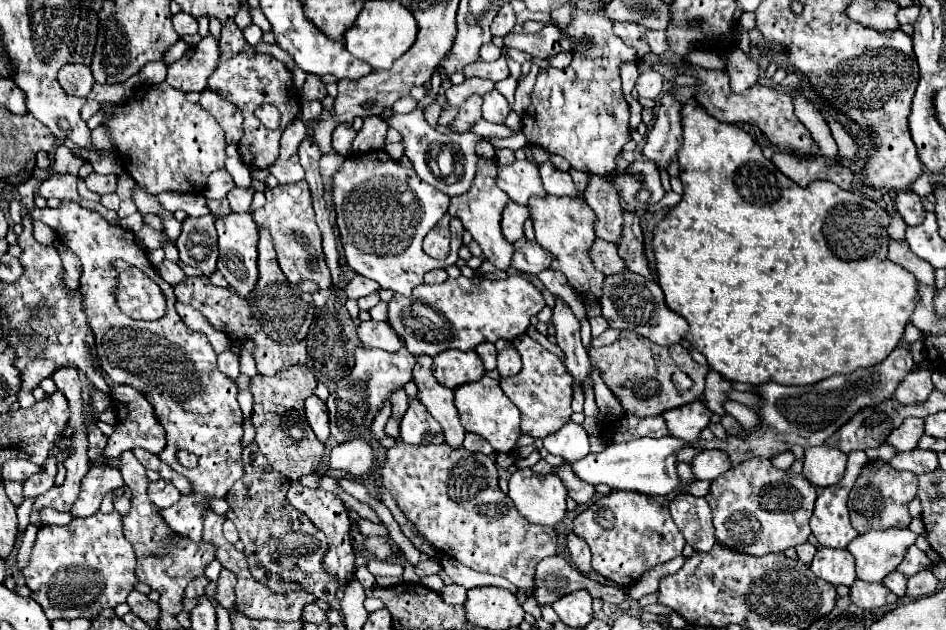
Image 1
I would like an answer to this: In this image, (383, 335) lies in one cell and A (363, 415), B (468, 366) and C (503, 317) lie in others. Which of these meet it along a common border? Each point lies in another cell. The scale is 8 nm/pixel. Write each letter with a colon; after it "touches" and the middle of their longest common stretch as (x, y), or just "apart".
A: touches (383, 349)
B: apart
C: touches (393, 328)

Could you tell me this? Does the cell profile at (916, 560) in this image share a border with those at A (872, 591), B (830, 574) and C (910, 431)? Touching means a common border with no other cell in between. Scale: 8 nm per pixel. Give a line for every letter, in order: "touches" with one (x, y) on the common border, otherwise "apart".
A: apart
B: apart
C: apart

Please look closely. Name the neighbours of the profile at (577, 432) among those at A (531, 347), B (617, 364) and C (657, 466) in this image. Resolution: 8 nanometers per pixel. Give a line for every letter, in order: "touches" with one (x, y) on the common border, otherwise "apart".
A: touches (556, 430)
B: apart
C: touches (580, 458)

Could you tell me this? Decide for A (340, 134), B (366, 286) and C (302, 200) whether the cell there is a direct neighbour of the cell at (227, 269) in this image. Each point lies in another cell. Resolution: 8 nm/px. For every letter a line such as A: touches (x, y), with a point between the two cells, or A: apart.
A: apart
B: apart
C: touches (253, 219)

